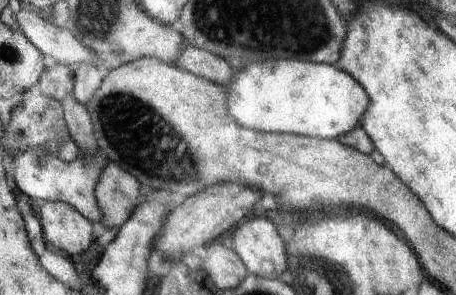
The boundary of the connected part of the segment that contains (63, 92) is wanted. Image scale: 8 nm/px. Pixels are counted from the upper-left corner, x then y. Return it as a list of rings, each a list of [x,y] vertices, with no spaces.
[[[57,63],[53,68],[46,68],[40,76],[36,91],[46,97],[62,101],[74,92],[73,71],[68,65],[61,63]]]

